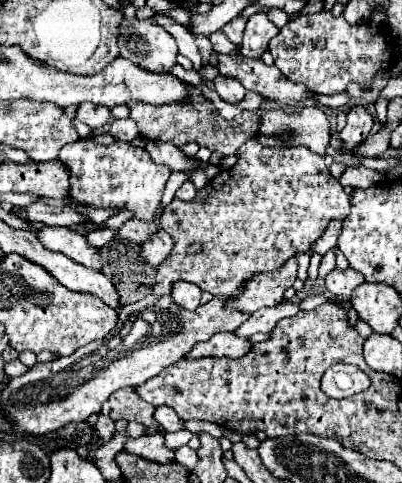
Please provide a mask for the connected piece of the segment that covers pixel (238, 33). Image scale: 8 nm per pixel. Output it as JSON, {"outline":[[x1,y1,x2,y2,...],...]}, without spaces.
{"outline":[[235,17,231,23,227,23,227,25,223,27,223,33,225,33,235,45,241,45,243,29,245,29,245,19,243,19,243,17]]}

